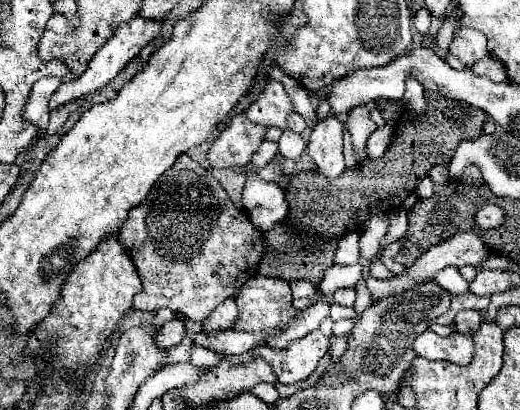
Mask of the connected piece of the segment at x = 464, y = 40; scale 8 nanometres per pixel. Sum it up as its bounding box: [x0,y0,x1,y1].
[450,28,488,66]

